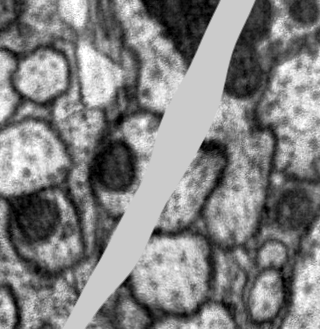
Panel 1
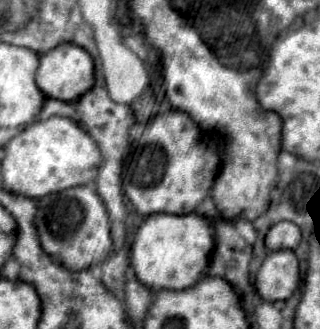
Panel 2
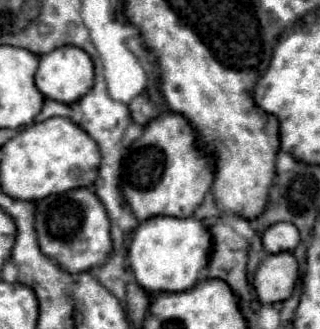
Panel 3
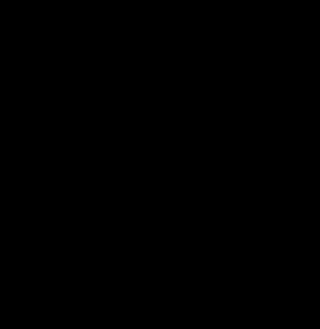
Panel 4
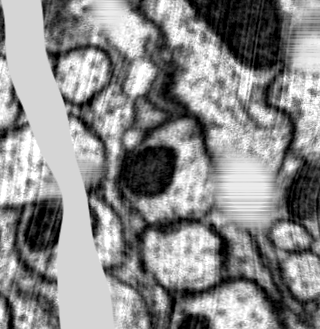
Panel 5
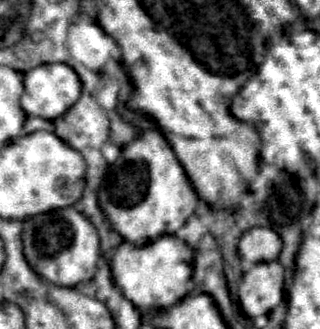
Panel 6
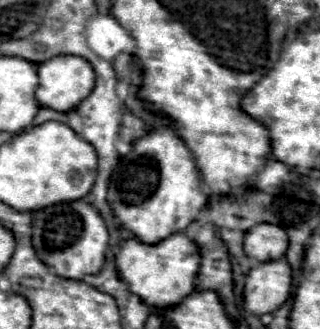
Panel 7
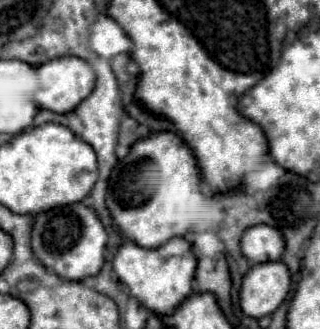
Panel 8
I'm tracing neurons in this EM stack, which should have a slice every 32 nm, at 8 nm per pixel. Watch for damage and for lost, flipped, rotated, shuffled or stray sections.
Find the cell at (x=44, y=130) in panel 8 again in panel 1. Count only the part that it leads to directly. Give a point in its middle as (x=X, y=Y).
(x=22, y=159)

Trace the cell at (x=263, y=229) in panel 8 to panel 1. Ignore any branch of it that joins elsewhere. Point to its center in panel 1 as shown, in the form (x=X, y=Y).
(x=271, y=255)

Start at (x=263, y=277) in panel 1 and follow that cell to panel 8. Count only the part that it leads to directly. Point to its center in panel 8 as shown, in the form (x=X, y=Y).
(x=266, y=287)

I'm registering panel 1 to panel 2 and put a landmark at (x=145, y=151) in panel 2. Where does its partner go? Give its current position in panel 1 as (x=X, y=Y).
(x=112, y=154)

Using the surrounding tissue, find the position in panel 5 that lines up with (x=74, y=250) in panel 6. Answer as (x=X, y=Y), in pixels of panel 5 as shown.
(x=99, y=237)

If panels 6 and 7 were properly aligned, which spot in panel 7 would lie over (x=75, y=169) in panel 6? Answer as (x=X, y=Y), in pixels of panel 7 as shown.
(x=87, y=159)

